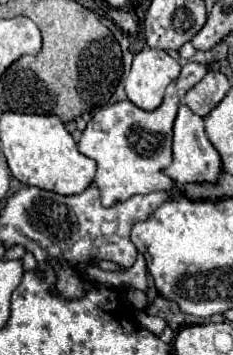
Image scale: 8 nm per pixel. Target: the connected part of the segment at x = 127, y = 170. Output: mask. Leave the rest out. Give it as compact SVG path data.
M195 62L185 64L181 74L167 86L163 104L151 112L137 108L131 104L131 100L123 100L93 114L91 122L81 134L79 150L97 162L95 184L101 190L101 202L105 206L127 200L135 194L151 194L159 190L171 190L175 186L175 182L163 174L163 170L171 164L173 122L179 108L179 96L185 96L205 72L207 66Z

